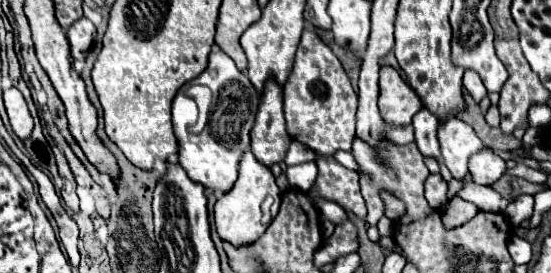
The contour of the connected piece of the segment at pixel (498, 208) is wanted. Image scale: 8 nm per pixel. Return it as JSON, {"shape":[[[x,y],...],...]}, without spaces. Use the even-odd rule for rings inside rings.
{"shape":[[[466,182],[458,194],[458,198],[472,202],[474,206],[478,206],[478,210],[490,210],[490,212],[504,212],[504,208],[508,206],[508,200],[502,198],[494,188],[488,186],[478,186],[474,182]]]}

